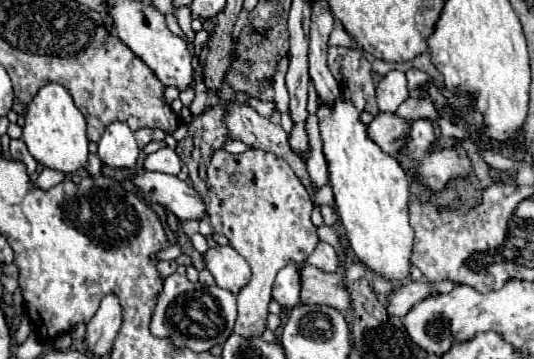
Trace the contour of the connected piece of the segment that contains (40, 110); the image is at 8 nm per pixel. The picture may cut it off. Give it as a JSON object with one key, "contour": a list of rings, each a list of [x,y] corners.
{"contour":[[[46,83],[38,89],[34,99],[26,109],[24,123],[24,143],[28,145],[30,155],[44,167],[58,169],[64,173],[78,171],[86,167],[88,159],[88,139],[86,139],[86,119],[80,109],[74,105],[72,95],[58,83]]]}

